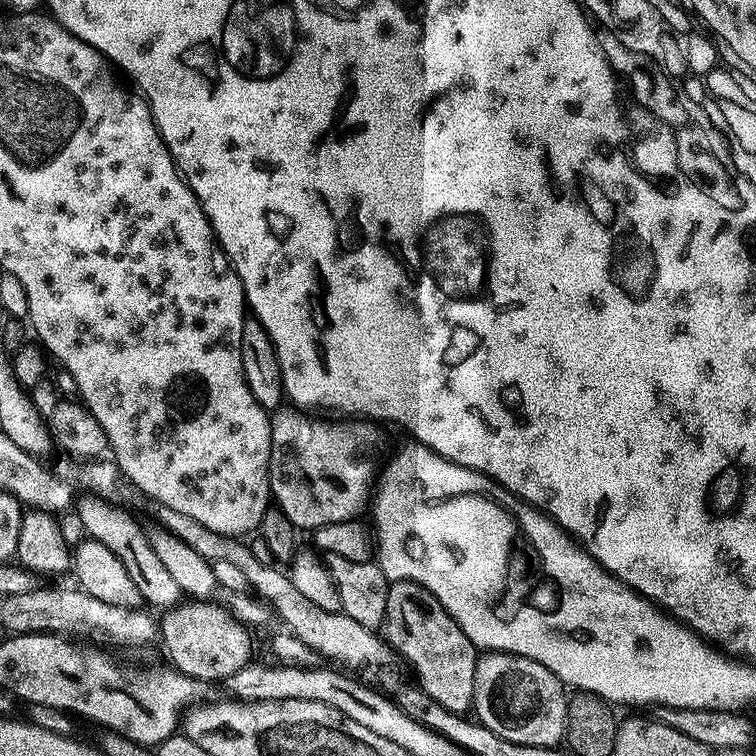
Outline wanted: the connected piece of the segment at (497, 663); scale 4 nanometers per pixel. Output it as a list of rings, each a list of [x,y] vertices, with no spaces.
[[[485,651],[477,659],[474,670],[472,708],[475,719],[484,724],[486,730],[494,730],[494,734],[498,734],[498,738],[506,738],[506,742],[514,742],[522,746],[554,748],[563,739],[564,723],[568,718],[566,685],[554,673],[546,670],[546,666],[542,666],[530,658],[512,656],[508,652]]]

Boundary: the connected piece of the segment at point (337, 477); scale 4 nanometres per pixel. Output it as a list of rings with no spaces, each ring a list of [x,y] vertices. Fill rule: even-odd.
[[[280,406],[270,416],[272,449],[268,459],[268,486],[275,507],[284,512],[296,530],[315,530],[357,519],[361,515],[360,511],[369,507],[378,480],[378,469],[382,464],[379,452],[384,444],[384,436],[379,428],[381,425],[364,418],[319,420],[316,417],[319,415],[309,414],[296,406],[288,407]]]

